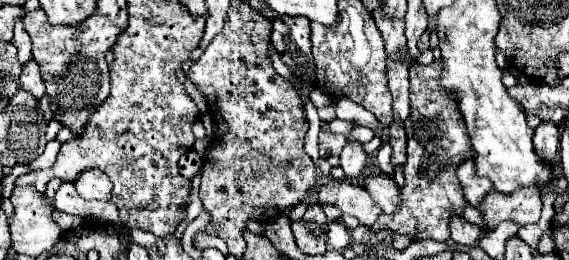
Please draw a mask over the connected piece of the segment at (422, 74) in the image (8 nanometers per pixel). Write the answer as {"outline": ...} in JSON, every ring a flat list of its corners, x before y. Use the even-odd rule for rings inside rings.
{"outline":[[434,61,430,65,414,63,410,67,410,115,408,115,408,121,404,121,406,135,408,135,408,159,404,163,406,185,402,187,402,205,394,215,380,215,377,220,380,228,392,229,398,235,408,237,410,241,422,241,422,239,446,241,450,239,450,211,456,211,460,215,464,207,464,195,456,179,456,167,464,159,474,155,464,121,460,113,456,111,456,101,452,99,450,93,440,89,440,83,438,83,440,71,442,71,440,61]]}

